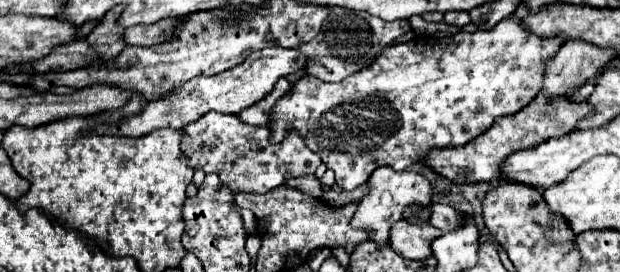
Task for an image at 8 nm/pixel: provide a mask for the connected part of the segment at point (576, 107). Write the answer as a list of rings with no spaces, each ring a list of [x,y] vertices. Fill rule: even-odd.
[[[537,94],[521,112],[517,112],[517,116],[501,116],[501,120],[497,120],[497,124],[493,124],[489,132],[477,136],[477,140],[471,140],[469,144],[461,148],[439,148],[439,150],[433,148],[433,152],[429,152],[429,156],[425,156],[421,164],[433,168],[437,174],[449,178],[455,184],[499,180],[501,162],[511,152],[521,150],[521,148],[533,148],[539,142],[563,136],[575,130],[581,118],[589,118],[591,114],[593,114],[593,108],[587,102],[577,104],[565,96],[561,96],[561,100],[545,100],[545,96]]]

